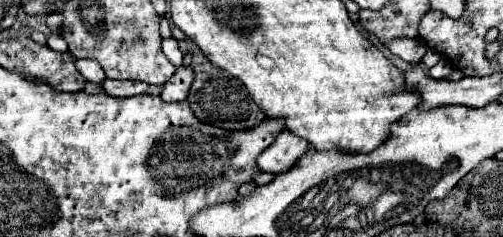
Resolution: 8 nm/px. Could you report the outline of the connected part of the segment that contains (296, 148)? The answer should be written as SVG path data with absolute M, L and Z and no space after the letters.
M282 131L272 145L268 145L260 157L256 159L256 165L262 173L282 173L288 171L306 151L308 141L296 137L290 131Z

